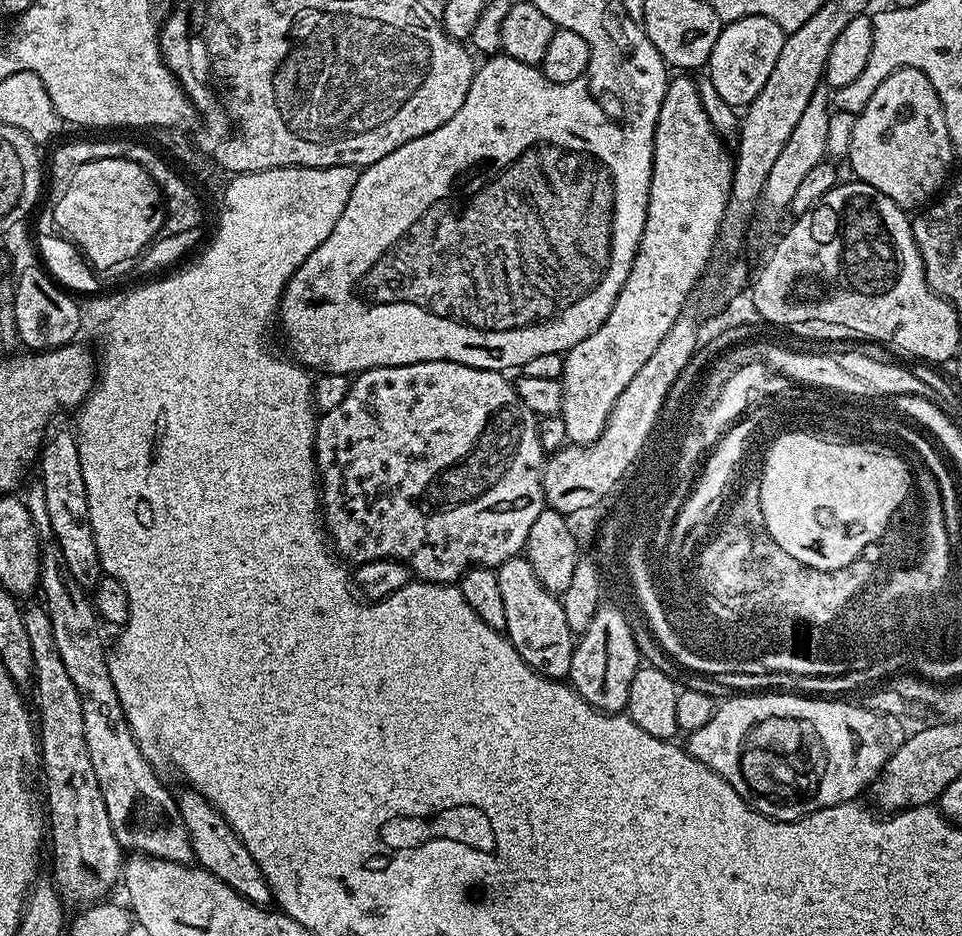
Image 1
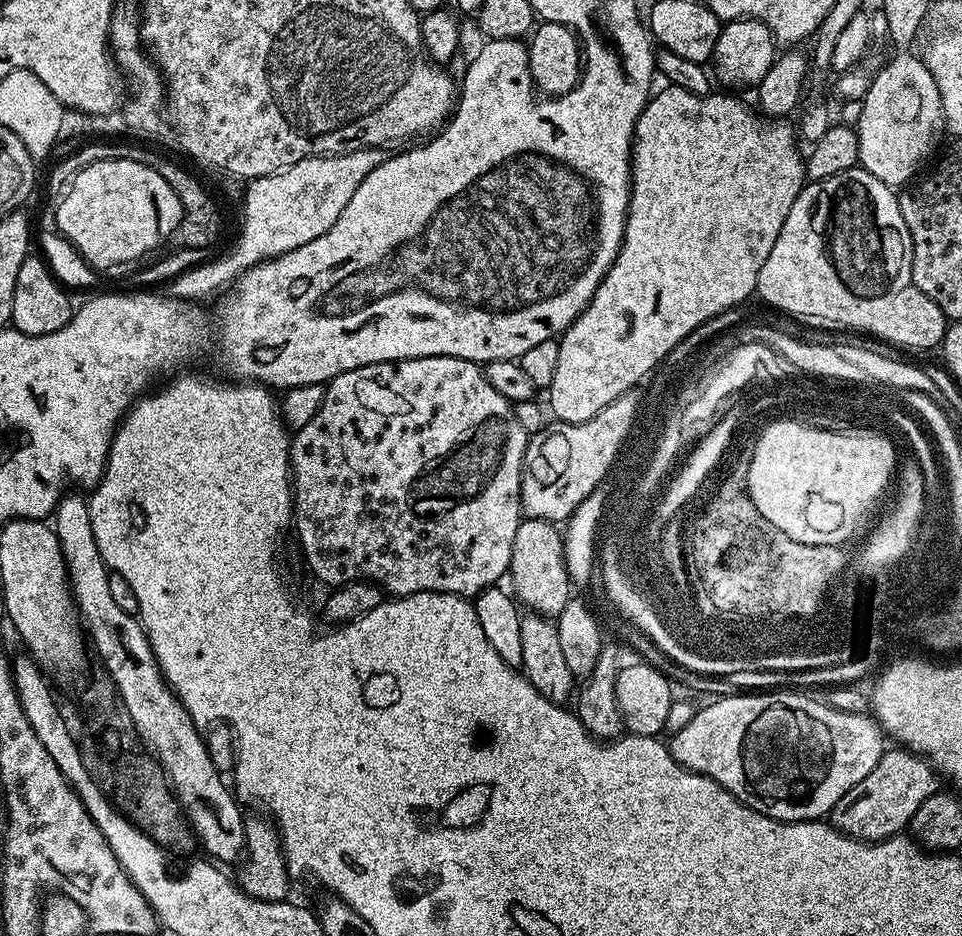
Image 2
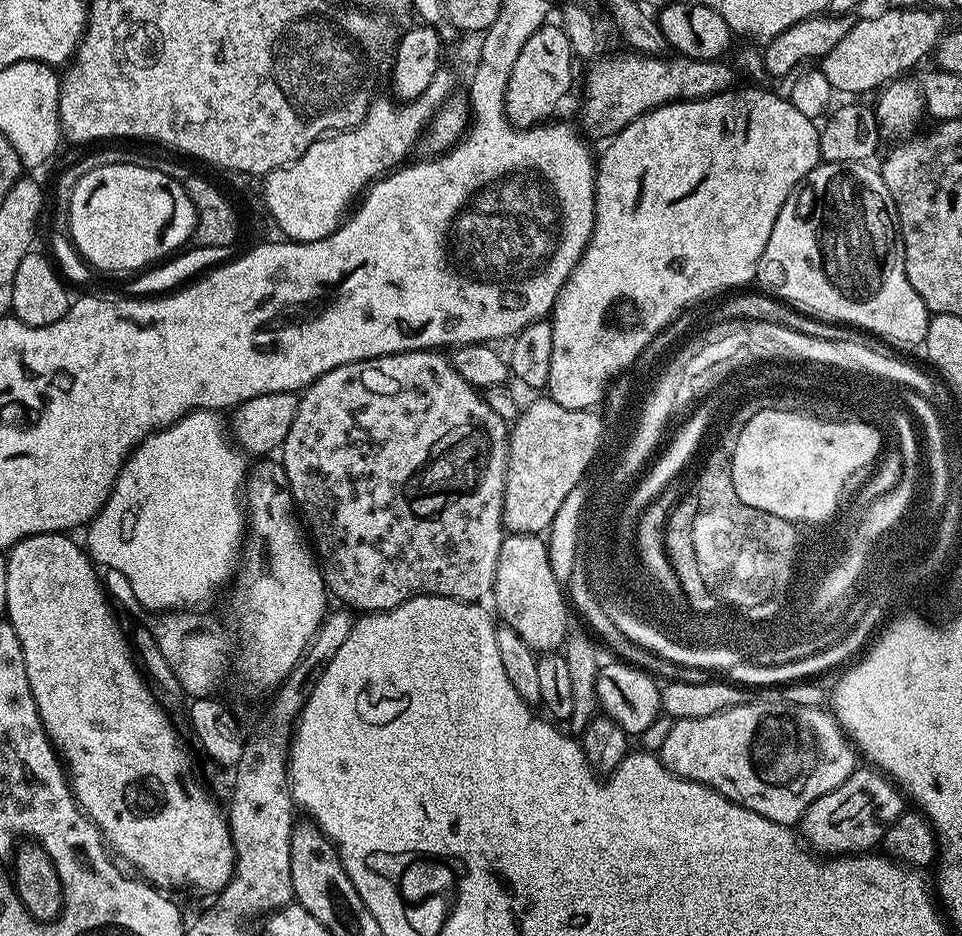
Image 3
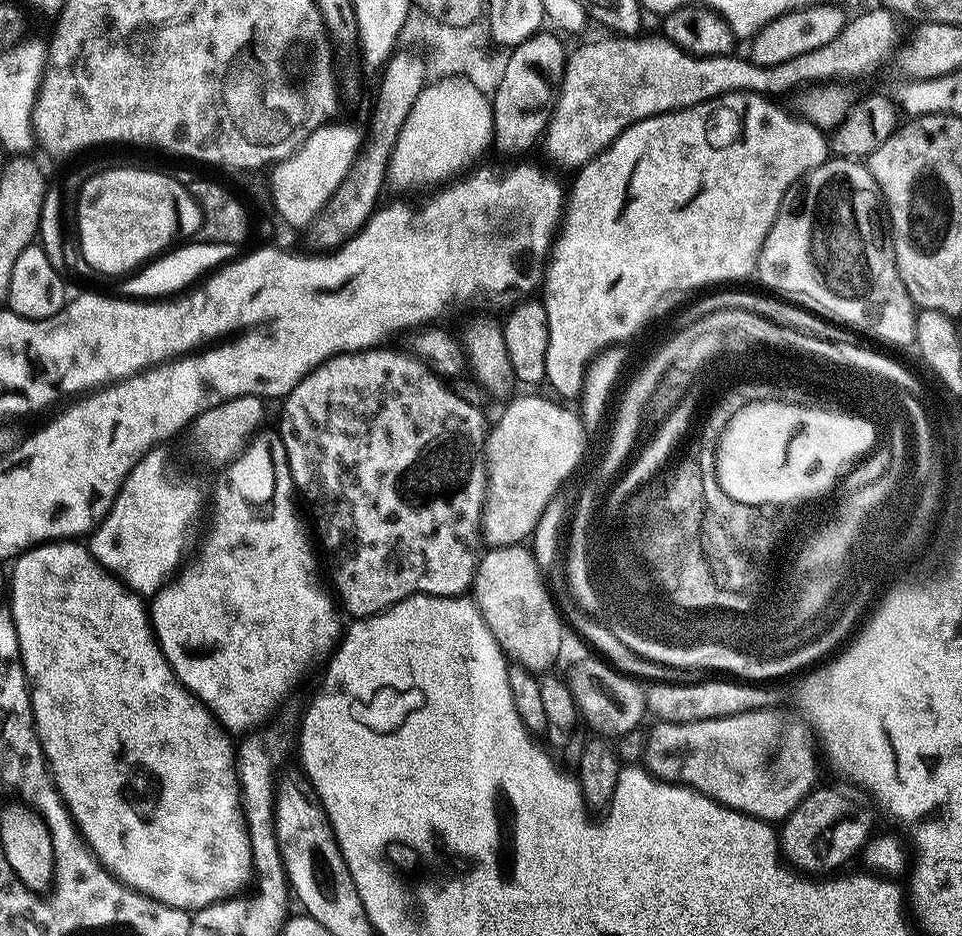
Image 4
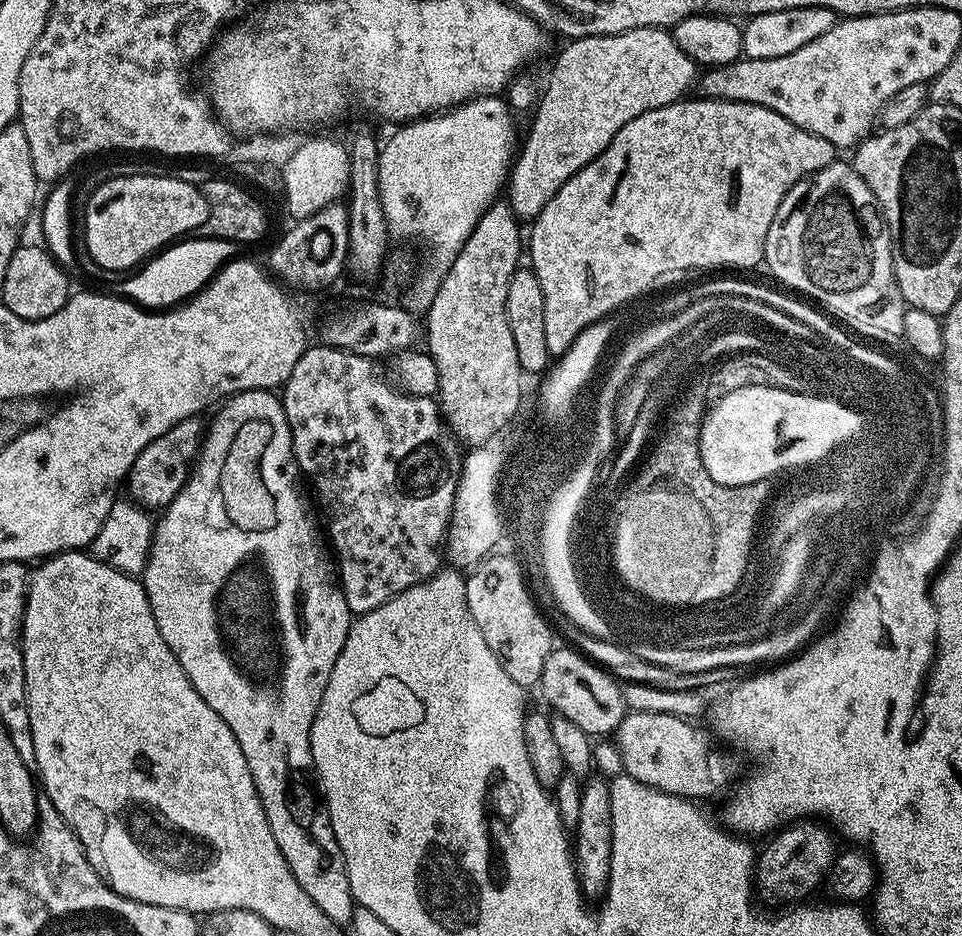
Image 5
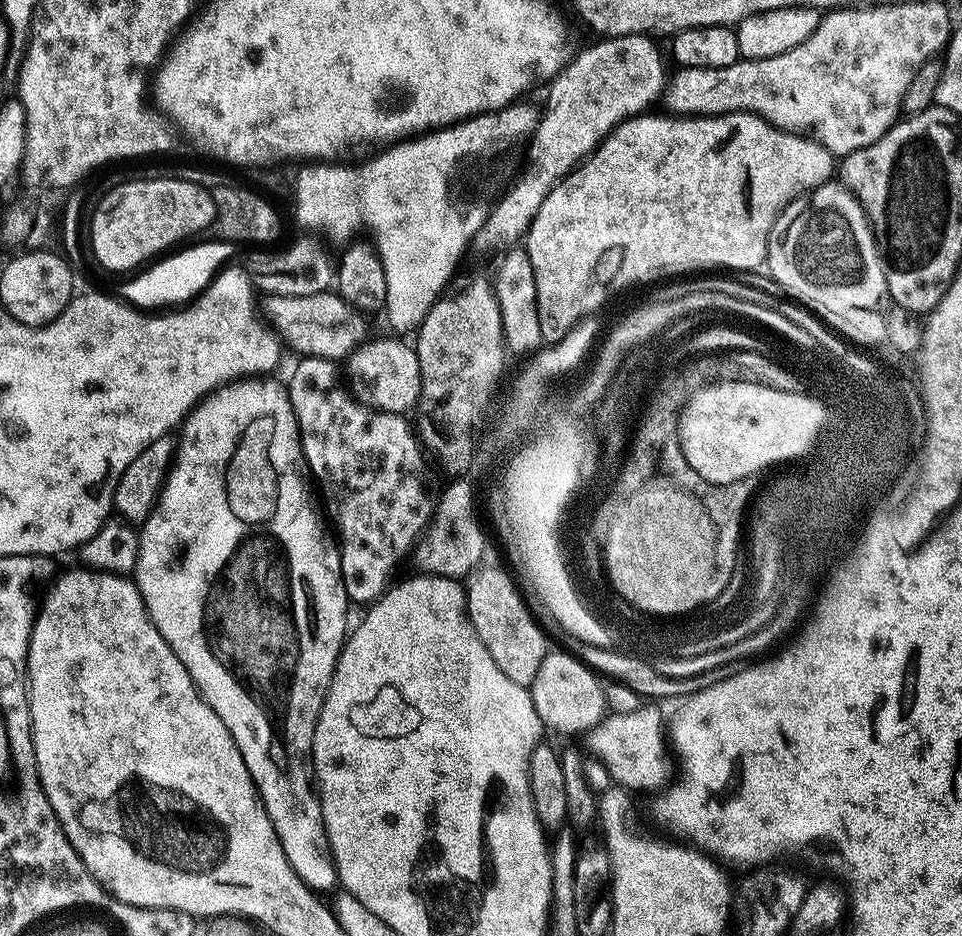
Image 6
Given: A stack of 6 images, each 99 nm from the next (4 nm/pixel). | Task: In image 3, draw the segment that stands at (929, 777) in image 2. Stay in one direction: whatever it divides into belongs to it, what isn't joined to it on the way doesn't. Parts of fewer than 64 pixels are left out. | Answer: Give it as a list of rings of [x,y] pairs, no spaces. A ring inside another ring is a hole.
[[[868,766],[859,767],[842,786],[807,808],[800,823],[800,834],[813,851],[826,856],[867,853],[881,843],[890,826],[906,810],[906,798],[896,782],[877,769],[864,767]]]

